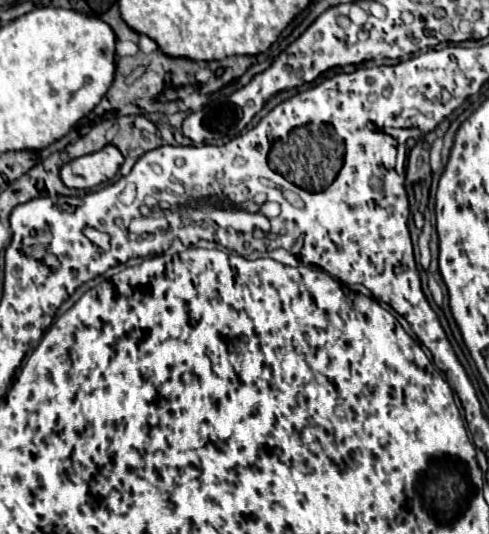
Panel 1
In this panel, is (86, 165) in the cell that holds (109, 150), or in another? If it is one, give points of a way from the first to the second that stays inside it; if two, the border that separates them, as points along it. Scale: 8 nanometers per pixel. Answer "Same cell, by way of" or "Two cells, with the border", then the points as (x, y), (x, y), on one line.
Same cell, by way of (113, 157)

